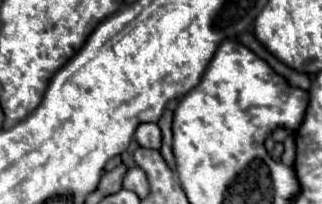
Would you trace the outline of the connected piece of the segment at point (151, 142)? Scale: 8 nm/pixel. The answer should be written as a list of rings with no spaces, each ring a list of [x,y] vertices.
[[[142,122],[136,126],[136,132],[134,132],[134,138],[136,142],[142,146],[142,148],[160,148],[162,144],[162,134],[160,134],[160,128],[158,124],[154,122]]]

